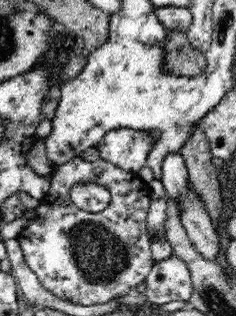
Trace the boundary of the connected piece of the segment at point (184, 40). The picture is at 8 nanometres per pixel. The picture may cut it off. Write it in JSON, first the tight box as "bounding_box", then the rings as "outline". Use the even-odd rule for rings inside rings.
{"bounding_box":[162,27,206,78],"outline":[[[172,27],[166,29],[166,37],[162,41],[162,64],[166,74],[194,78],[201,76],[206,69],[205,52],[191,47],[186,29]]]}

